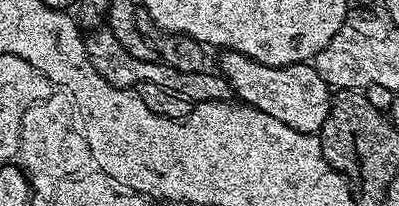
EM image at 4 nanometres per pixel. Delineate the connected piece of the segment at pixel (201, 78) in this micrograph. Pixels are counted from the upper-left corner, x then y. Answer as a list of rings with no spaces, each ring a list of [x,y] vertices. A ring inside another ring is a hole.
[[[108,29],[92,30],[86,36],[85,42],[97,73],[101,73],[101,77],[105,77],[105,81],[109,81],[109,85],[135,89],[145,81],[153,81],[157,85],[165,85],[165,89],[177,89],[177,93],[181,93],[181,97],[185,97],[193,105],[196,103],[221,103],[232,98],[231,86],[222,74],[216,73],[214,70],[211,72],[210,69],[204,69],[197,73],[181,73],[181,69],[173,69],[168,63],[162,61],[138,60],[121,45],[121,42],[117,41]]]

